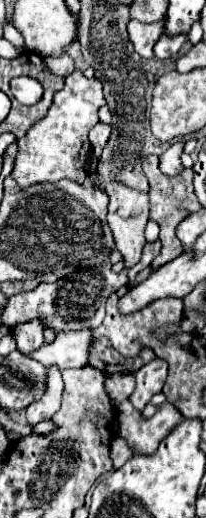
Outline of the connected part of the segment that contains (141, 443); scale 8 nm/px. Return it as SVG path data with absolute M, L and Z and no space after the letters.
M123 401L115 415L115 435L127 441L133 455L151 455L157 451L159 441L163 441L163 437L167 437L167 433L171 433L179 421L181 413L171 409L167 401L149 419L141 417L141 413L129 401Z

